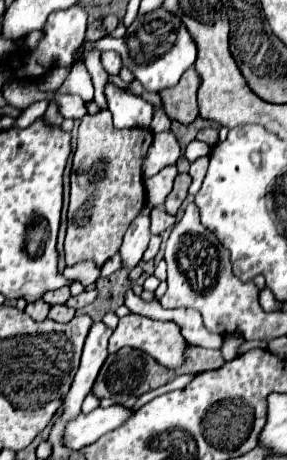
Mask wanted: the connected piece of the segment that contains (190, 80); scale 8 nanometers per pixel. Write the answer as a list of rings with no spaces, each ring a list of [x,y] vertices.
[[[194,68],[186,70],[178,82],[178,86],[160,90],[158,96],[162,100],[162,108],[170,120],[178,120],[180,124],[188,126],[198,116],[196,92],[200,88],[200,76]]]

